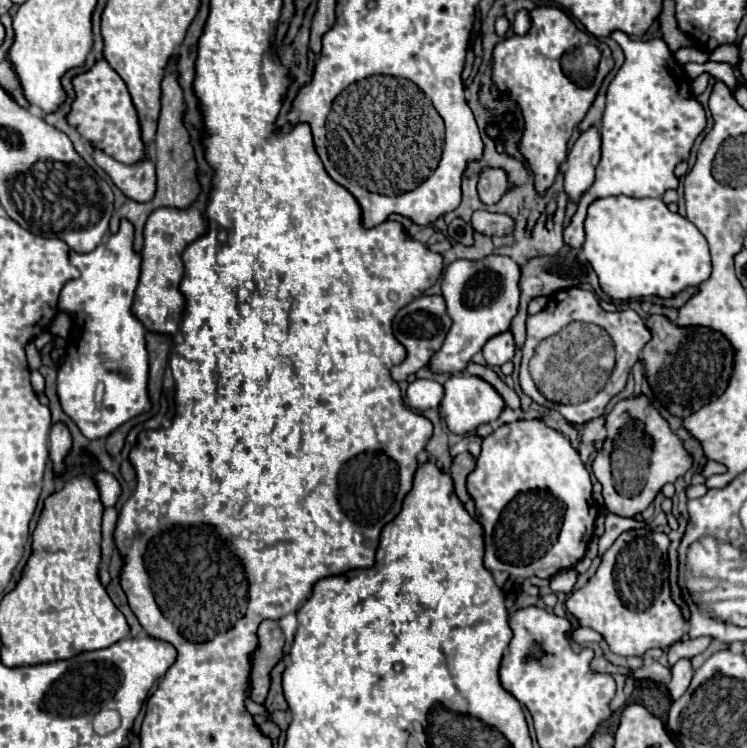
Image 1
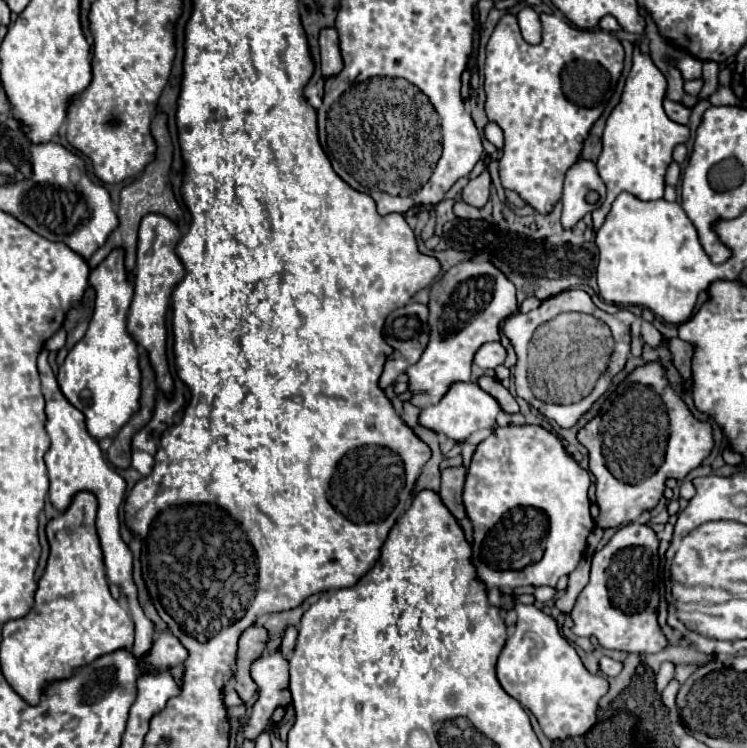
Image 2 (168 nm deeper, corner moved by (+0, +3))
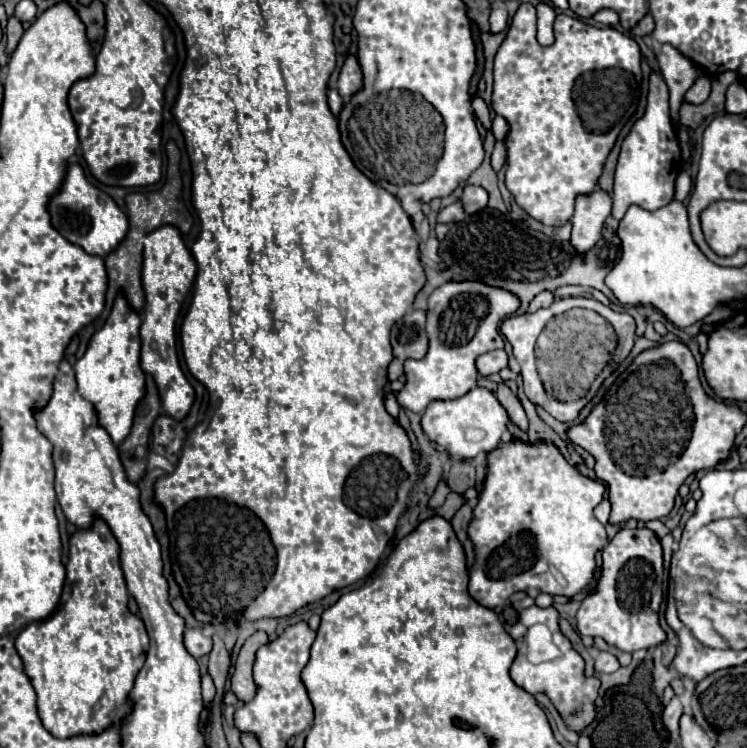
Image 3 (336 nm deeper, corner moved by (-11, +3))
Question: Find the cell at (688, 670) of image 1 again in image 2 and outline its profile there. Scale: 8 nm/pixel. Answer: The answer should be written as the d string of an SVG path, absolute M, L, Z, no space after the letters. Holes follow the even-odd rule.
M669 681L669 685L667 685L667 687L665 687L665 691L661 693L663 705L665 705L665 707L669 710L669 717L675 729L677 728L675 727L676 725L681 726L679 711L676 705L677 691L679 691L679 683L677 683L677 681Z

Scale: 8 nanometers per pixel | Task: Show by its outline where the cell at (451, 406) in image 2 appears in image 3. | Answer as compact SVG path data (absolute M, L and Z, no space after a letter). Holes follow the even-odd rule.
M474 387L466 395L454 401L432 401L422 415L422 429L430 441L448 445L450 455L474 459L480 451L492 451L500 445L500 437L506 431L508 413L496 399L496 395L484 387Z

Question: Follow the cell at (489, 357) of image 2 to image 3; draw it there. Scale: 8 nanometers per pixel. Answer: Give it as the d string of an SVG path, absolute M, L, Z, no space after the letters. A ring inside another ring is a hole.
M494 349L494 351L488 351L484 355L480 355L476 359L476 367L478 367L478 373L480 375L492 375L492 373L498 373L500 369L508 367L508 355L504 349Z

